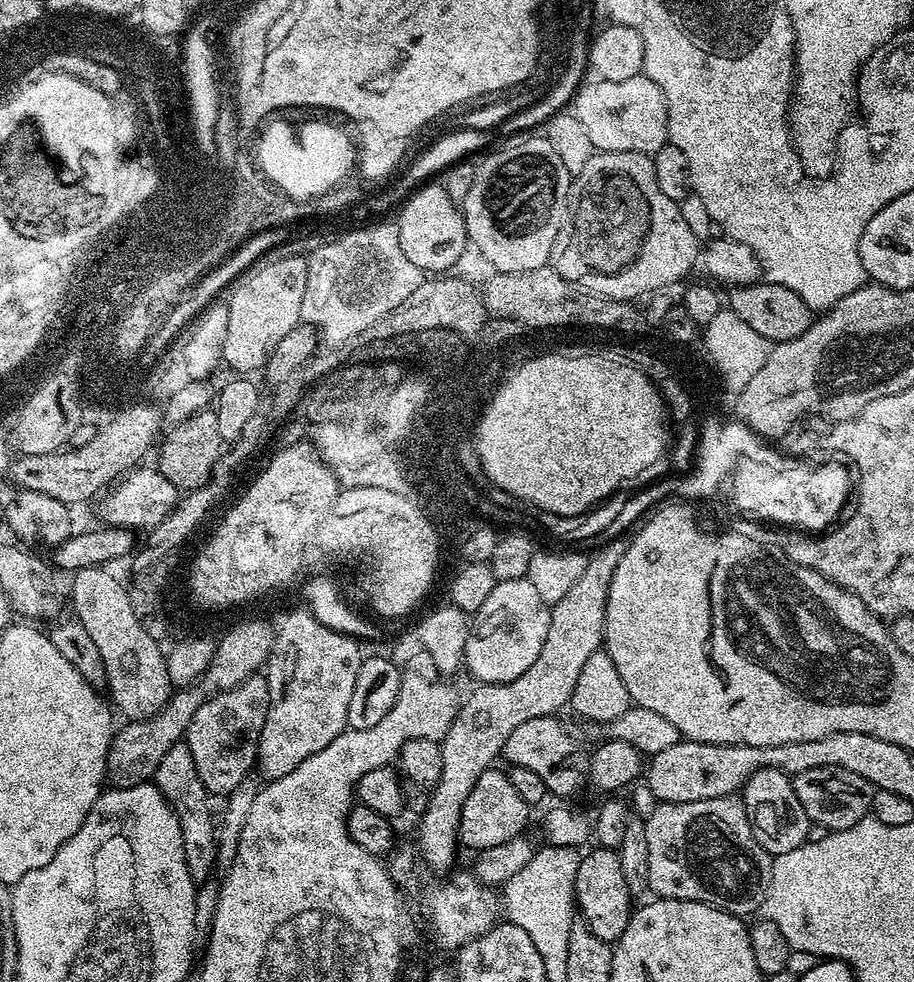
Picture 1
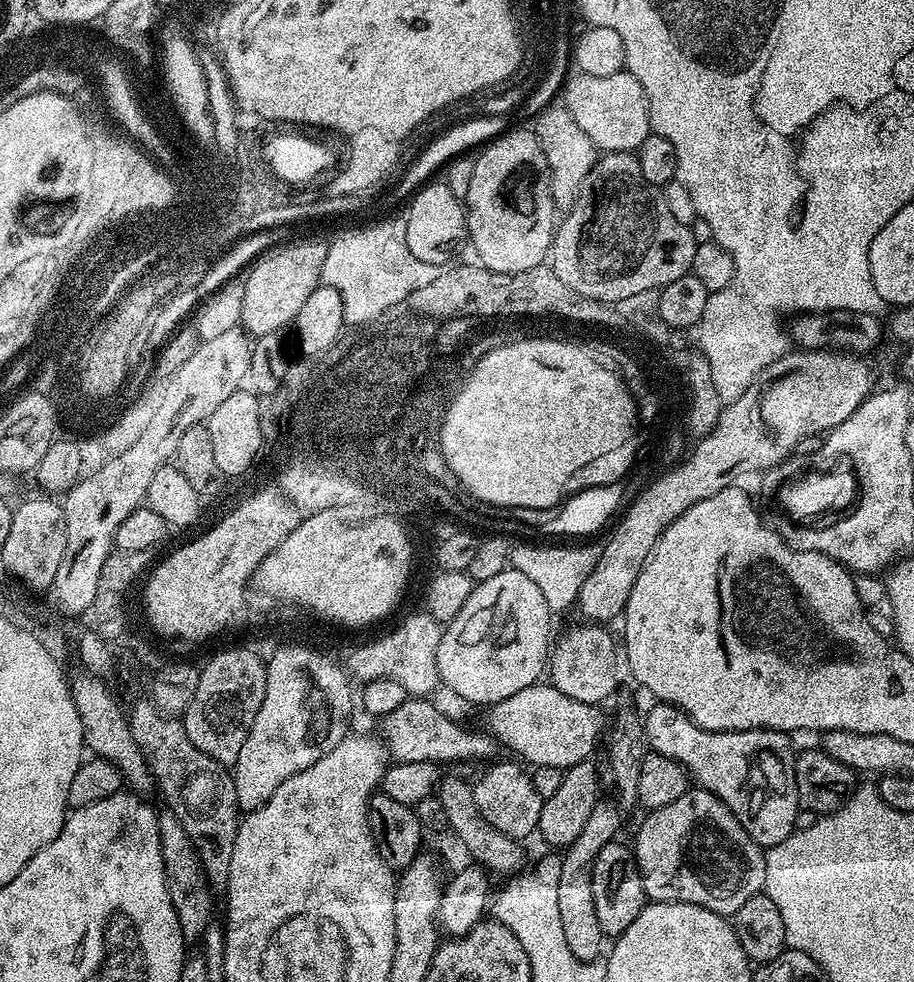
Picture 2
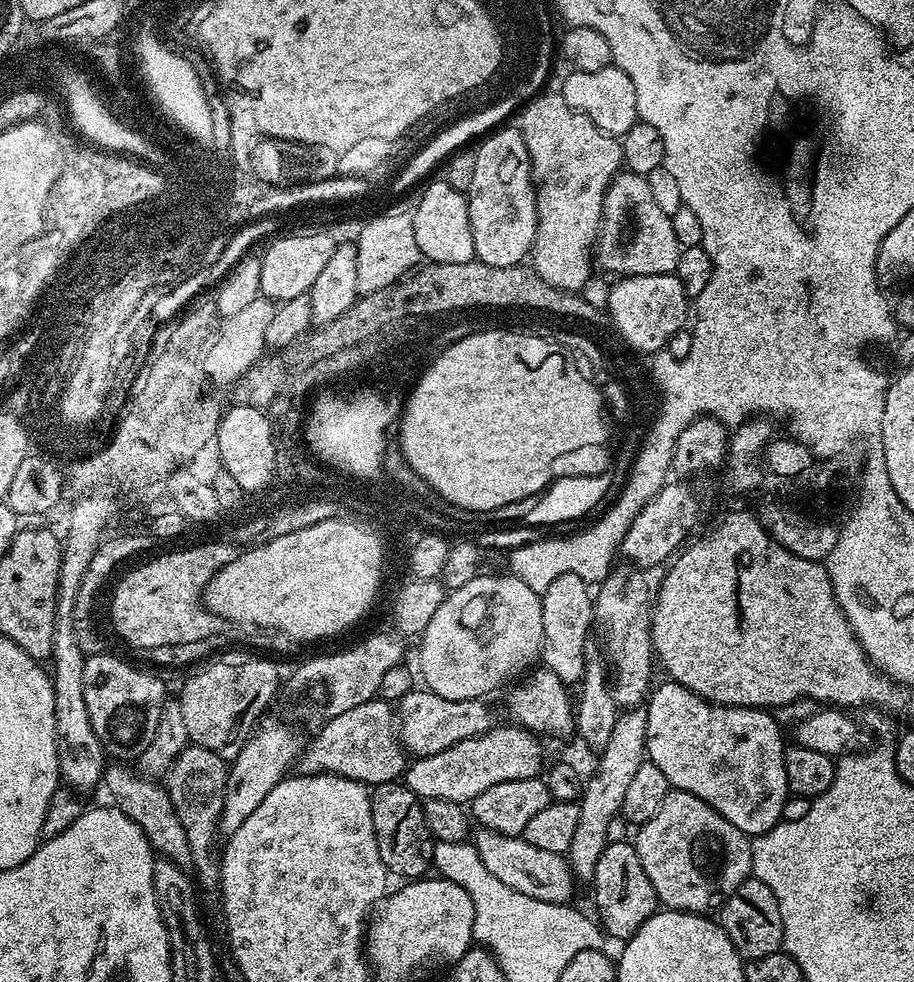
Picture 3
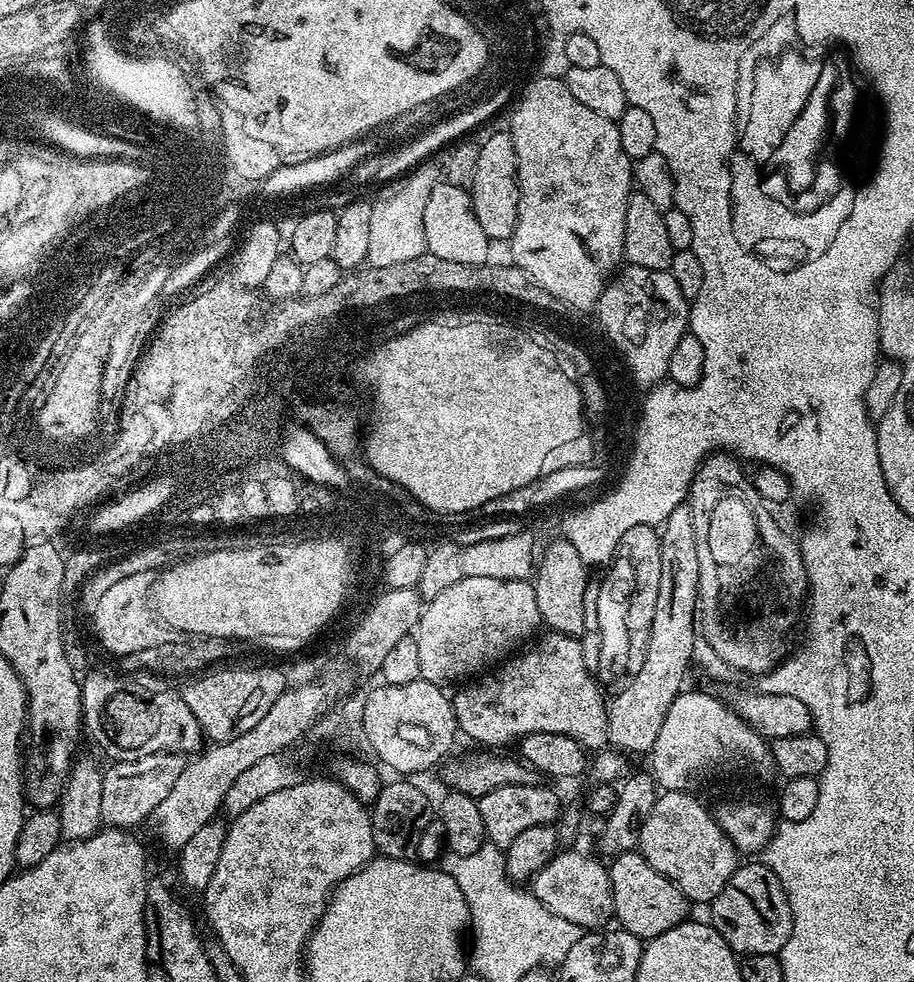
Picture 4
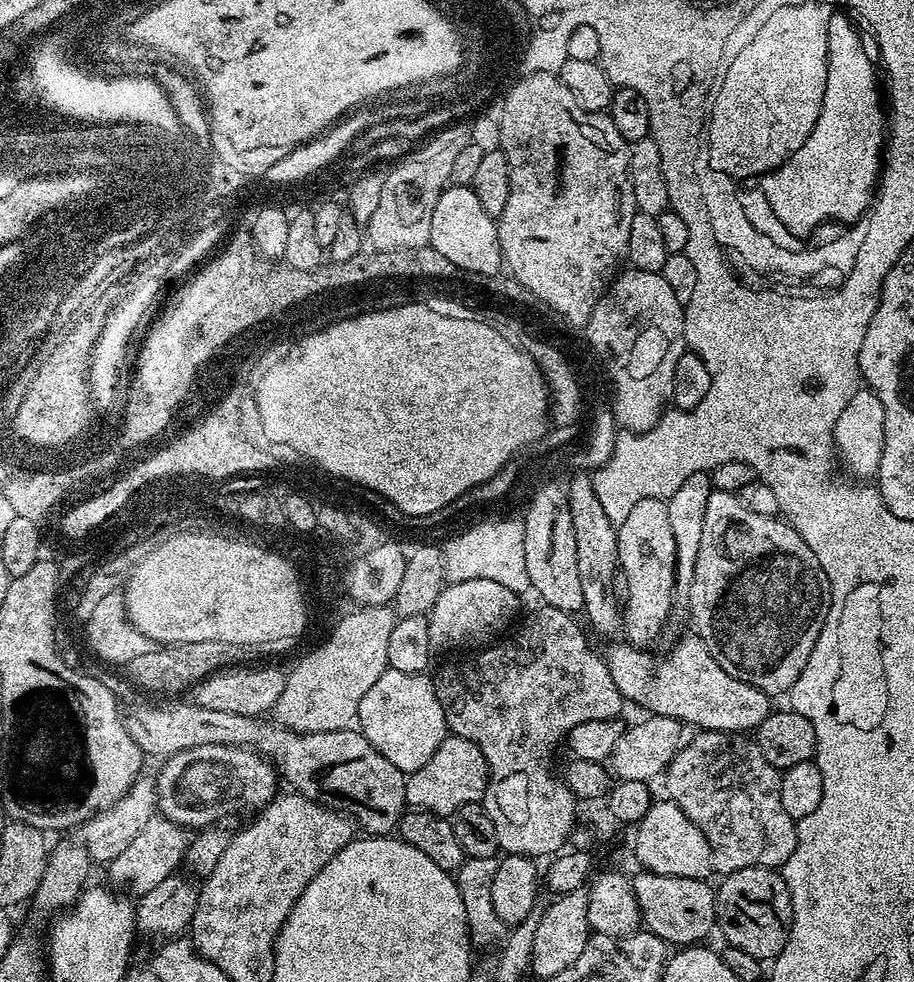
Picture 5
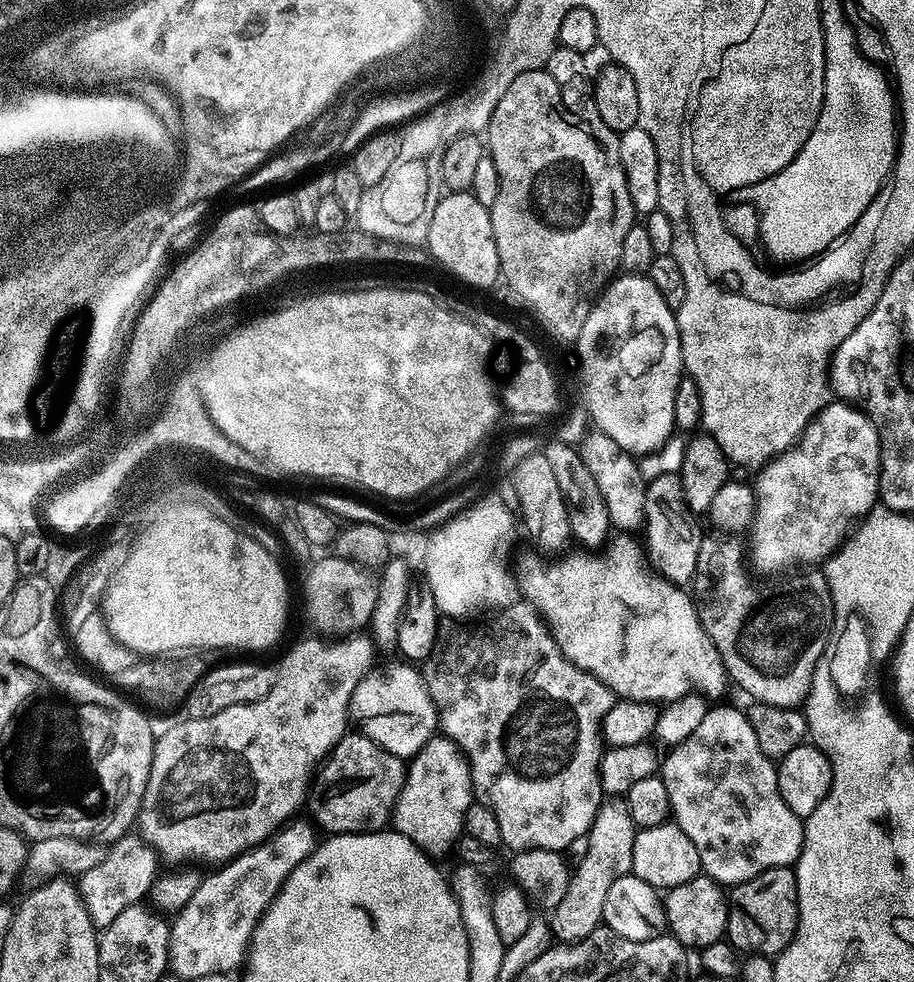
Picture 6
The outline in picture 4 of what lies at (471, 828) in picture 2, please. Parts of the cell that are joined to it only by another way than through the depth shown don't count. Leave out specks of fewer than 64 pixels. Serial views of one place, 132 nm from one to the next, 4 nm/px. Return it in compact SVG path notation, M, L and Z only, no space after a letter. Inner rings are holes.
M561 850L548 864L538 870L538 874L530 881L530 891L536 896L538 902L542 903L558 918L566 919L567 922L576 923L583 930L600 930L613 919L612 915L612 890L608 869L599 859L587 860L580 852L568 852L572 850Z

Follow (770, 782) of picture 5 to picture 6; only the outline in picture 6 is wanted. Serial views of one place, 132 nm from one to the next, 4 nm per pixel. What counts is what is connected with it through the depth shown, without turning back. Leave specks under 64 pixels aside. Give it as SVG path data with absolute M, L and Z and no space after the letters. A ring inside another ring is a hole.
M709 707L694 734L669 752L659 765L658 775L666 782L666 794L670 794L671 819L694 842L703 875L721 886L735 886L771 868L795 865L804 845L804 820L782 802L776 764L773 757L762 754L747 711Z

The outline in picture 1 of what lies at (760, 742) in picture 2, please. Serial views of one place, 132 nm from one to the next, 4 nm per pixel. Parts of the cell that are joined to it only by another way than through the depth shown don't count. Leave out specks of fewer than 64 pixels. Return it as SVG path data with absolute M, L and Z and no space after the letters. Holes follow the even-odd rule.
M780 768L758 769L744 783L742 803L754 838L758 838L758 842L769 856L775 858L782 854L790 854L790 850L798 850L798 846L805 843L810 821L806 810L802 810L802 802L798 802L798 794L794 794L789 773Z

